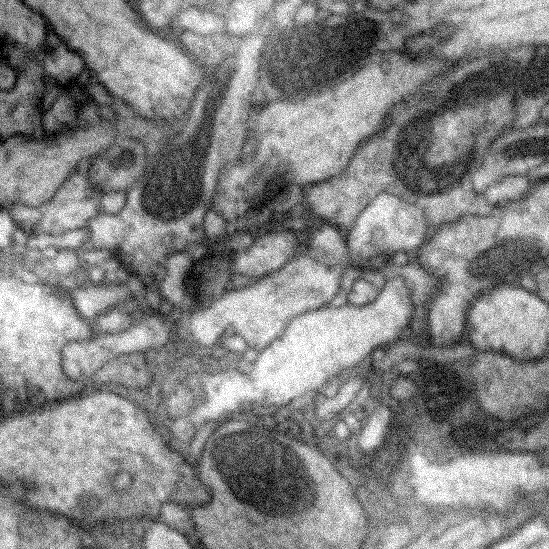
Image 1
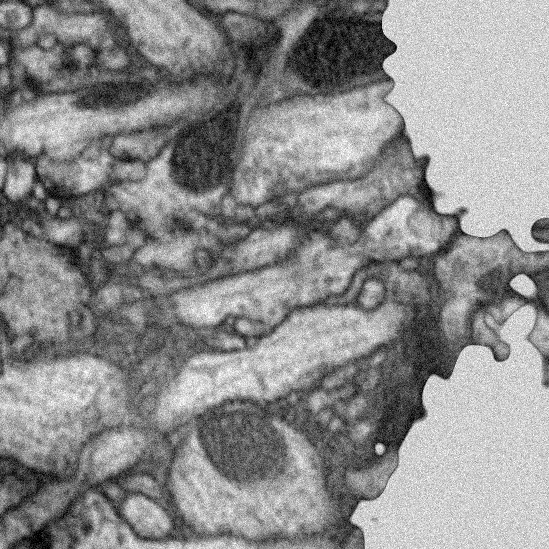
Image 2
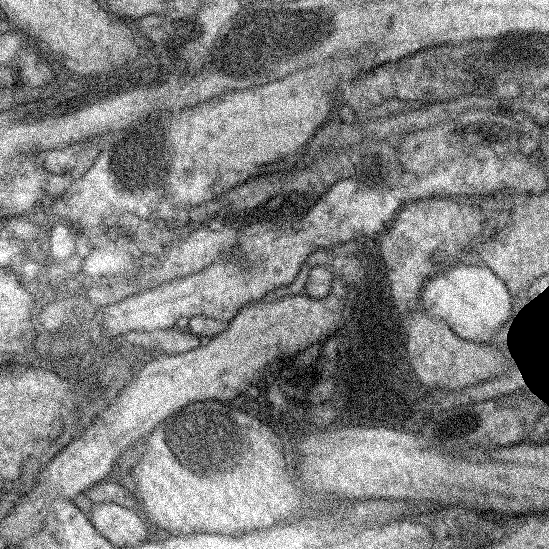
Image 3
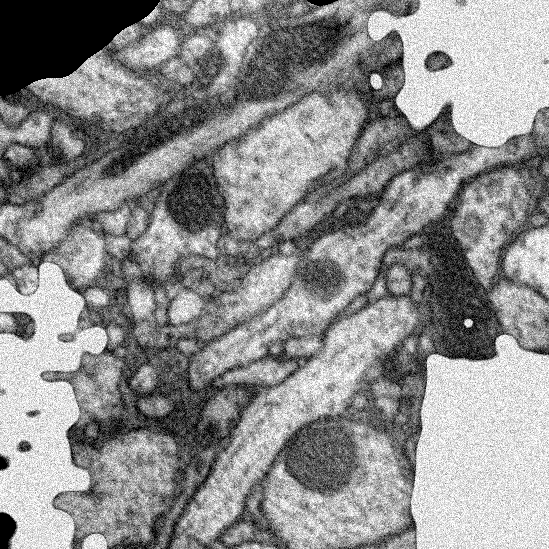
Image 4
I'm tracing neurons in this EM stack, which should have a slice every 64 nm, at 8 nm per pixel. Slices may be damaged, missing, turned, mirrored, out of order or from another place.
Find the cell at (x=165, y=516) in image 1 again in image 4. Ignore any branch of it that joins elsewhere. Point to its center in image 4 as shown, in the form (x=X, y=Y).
(x=241, y=531)

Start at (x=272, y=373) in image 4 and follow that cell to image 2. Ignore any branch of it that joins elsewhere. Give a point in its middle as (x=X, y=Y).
(x=226, y=342)

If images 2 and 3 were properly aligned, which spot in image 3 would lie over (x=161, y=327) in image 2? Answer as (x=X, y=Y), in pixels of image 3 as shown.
(x=116, y=336)

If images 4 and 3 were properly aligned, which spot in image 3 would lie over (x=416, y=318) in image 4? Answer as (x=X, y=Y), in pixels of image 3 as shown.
(x=326, y=324)

